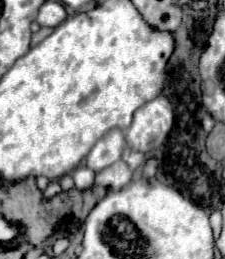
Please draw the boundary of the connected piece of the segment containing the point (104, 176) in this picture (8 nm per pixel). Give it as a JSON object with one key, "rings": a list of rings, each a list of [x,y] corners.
{"rings":[[[117,161],[115,165],[99,171],[97,177],[95,177],[95,183],[105,187],[105,189],[121,189],[121,187],[125,187],[131,181],[131,177],[133,177],[133,173],[127,167],[127,163],[125,161]]]}

